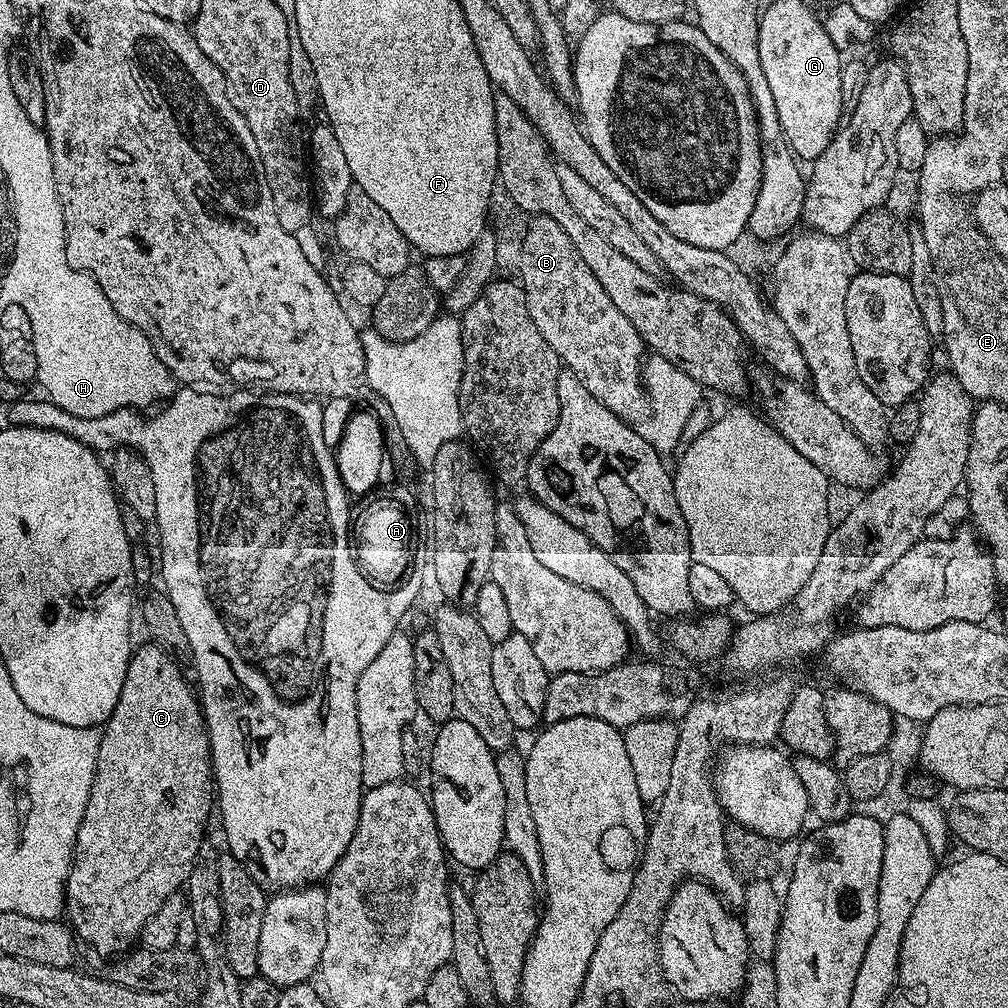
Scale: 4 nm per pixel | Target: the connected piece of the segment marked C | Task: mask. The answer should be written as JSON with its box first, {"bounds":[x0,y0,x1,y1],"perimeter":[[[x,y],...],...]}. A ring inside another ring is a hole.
{"bounds":[64,642,214,957],"perimeter":[[[145,642],[141,648],[139,645],[133,651],[128,663],[126,682],[122,686],[118,706],[114,706],[114,714],[102,725],[94,782],[90,786],[90,798],[86,802],[84,817],[78,826],[76,855],[72,858],[72,869],[68,872],[68,885],[64,887],[67,923],[73,933],[83,943],[85,940],[100,956],[118,955],[119,957],[127,953],[140,940],[140,932],[146,926],[146,922],[150,922],[150,918],[158,914],[158,906],[162,906],[162,902],[166,902],[170,894],[181,891],[187,885],[192,864],[200,855],[200,849],[205,843],[204,827],[208,824],[208,815],[211,812],[213,815],[214,812],[214,773],[212,771],[212,748],[208,745],[208,725],[204,722],[204,710],[193,685],[192,688],[188,685],[187,678],[180,673],[180,668],[176,664],[179,663],[158,645],[151,642]]]}

